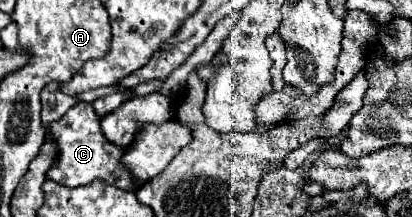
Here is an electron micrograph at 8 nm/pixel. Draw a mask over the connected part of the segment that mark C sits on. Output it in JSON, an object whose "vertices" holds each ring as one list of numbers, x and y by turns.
{"vertices":[[79,102,75,104,59,122,53,122,47,132,55,136,61,156,57,166,53,166,49,170,49,178,65,184,65,186,85,186,89,182,93,182,95,178,101,178,117,188,123,190,137,190,139,188,139,180,121,164,123,154,127,152,127,148,121,148,117,144,109,144,109,140,105,140,105,134,101,132,101,118,95,112,93,104,89,102]]}

